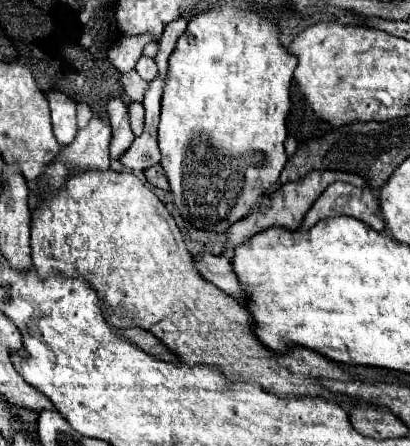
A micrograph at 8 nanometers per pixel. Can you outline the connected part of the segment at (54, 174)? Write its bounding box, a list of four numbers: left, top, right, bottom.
[43,115,111,187]

